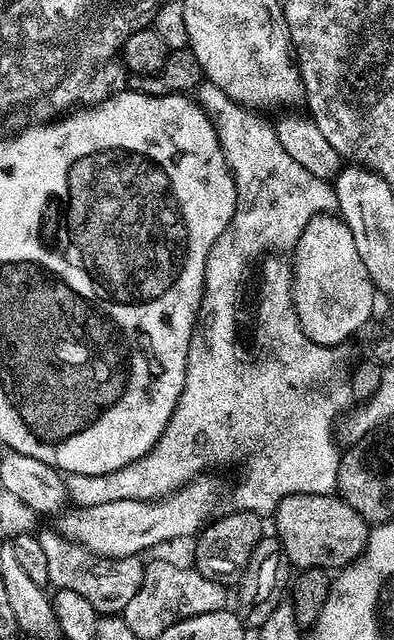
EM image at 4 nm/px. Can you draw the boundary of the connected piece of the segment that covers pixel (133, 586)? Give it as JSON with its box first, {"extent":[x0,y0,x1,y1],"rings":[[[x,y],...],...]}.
{"extent":[37,528,146,616],"rings":[[[56,528],[40,531],[37,539],[39,544],[43,544],[47,560],[55,564],[56,589],[79,592],[79,595],[91,602],[101,616],[117,616],[124,612],[127,604],[131,604],[131,596],[135,596],[135,592],[139,592],[143,584],[146,563],[140,557],[104,558],[91,553],[85,546],[63,537],[61,531]]]}

